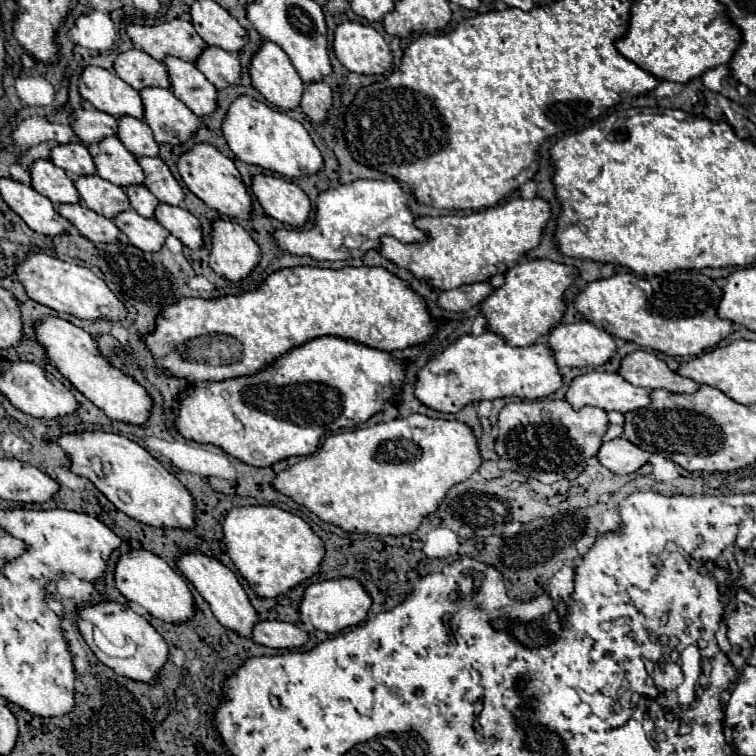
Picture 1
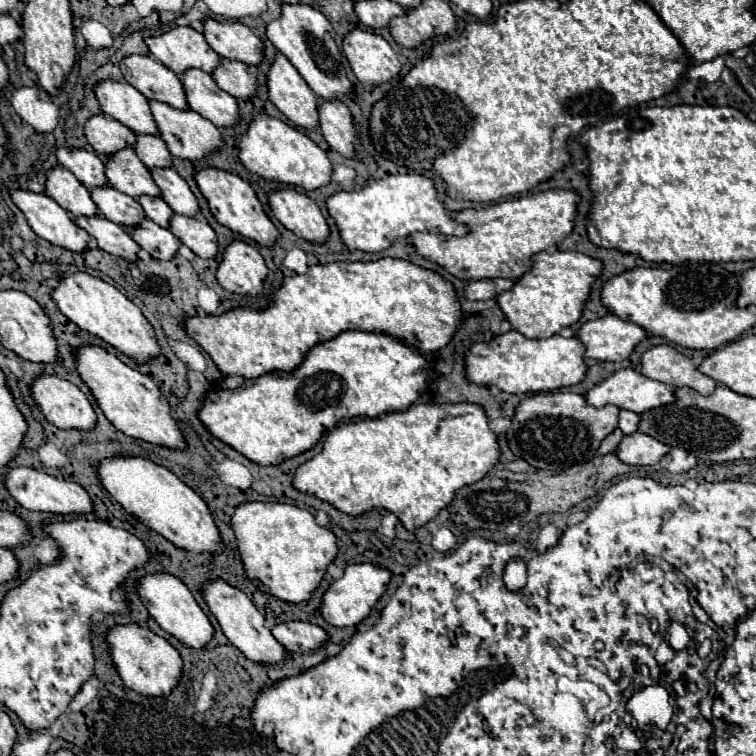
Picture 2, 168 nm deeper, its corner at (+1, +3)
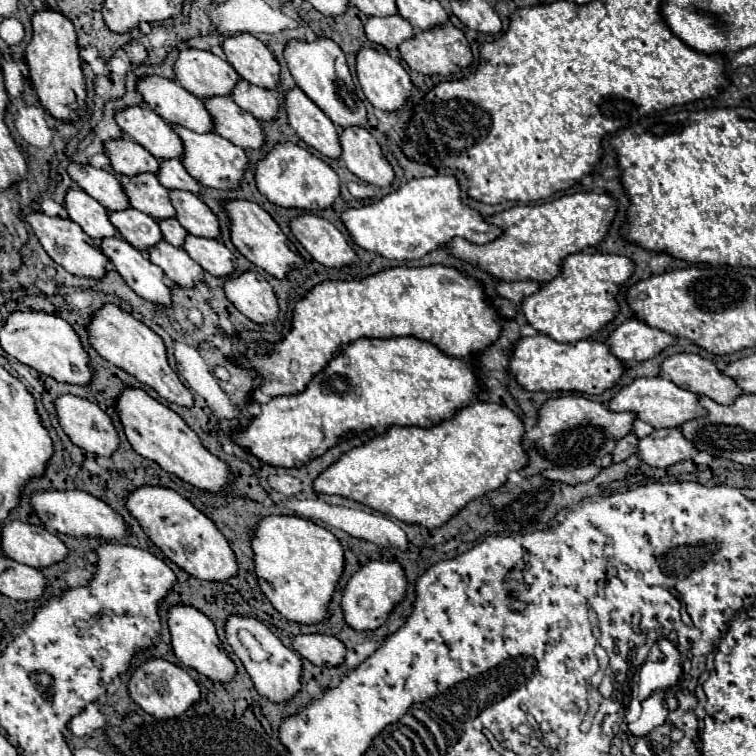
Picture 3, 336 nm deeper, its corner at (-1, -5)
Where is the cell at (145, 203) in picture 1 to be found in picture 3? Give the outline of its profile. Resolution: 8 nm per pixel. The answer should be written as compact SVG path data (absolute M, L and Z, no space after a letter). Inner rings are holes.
M161 218L161 220L157 220L157 224L159 224L161 232L163 232L163 238L165 238L169 244L173 244L173 246L177 246L177 248L183 246L183 240L185 240L185 236L187 236L187 230L185 230L175 218Z

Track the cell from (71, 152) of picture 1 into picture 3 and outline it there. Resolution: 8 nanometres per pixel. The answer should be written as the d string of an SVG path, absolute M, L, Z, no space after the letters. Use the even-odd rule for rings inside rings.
M71 162L67 168L71 180L75 180L91 198L95 198L107 210L125 210L129 200L119 184L119 180L107 170L93 168L91 164Z

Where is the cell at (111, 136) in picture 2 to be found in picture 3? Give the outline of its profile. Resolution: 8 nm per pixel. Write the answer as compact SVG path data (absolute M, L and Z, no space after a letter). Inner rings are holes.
M127 136L105 140L103 146L105 146L107 158L111 160L111 166L119 174L135 176L141 172L155 174L159 170L159 160L151 152L147 152L143 146L129 140Z

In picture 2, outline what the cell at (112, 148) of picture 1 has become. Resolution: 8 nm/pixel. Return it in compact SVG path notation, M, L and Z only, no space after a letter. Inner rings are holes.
M133 148L119 150L107 160L107 178L109 184L133 198L139 198L143 194L147 196L161 196L159 186L151 178L149 168L137 158Z

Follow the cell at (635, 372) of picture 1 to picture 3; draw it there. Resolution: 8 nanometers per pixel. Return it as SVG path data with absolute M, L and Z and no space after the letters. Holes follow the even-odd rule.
M673 354L665 358L661 364L661 376L667 376L679 388L685 388L697 396L707 396L719 404L731 404L741 394L741 388L735 384L733 378L721 374L711 360L701 358L699 354Z

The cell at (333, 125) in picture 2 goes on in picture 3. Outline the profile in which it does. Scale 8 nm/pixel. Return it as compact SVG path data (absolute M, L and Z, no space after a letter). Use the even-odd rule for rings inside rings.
M349 126L339 134L341 162L363 182L375 186L389 186L393 182L393 168L383 158L375 138L361 126Z

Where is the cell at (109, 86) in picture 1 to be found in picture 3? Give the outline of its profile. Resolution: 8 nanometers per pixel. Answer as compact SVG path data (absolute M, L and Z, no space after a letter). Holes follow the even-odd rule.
M127 106L115 112L115 122L123 134L147 148L157 160L181 158L183 144L171 126L147 106Z

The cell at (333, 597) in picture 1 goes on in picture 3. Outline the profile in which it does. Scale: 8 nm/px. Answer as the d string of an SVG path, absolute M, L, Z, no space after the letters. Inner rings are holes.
M369 562L359 572L355 572L349 582L343 588L341 608L343 618L347 626L353 630L375 630L379 628L387 616L391 614L391 608L403 600L405 594L405 574L397 562Z

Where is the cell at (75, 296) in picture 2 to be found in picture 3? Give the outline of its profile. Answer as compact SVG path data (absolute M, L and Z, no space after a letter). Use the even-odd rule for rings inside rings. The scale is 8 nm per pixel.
M107 302L101 308L97 308L91 314L91 320L87 324L87 334L89 334L89 344L103 358L107 358L115 366L123 368L125 372L133 374L139 382L157 390L165 400L177 402L181 406L191 406L193 404L191 392L181 384L179 376L171 370L171 366L167 362L167 352L165 352L163 340L149 326L145 326L143 322L133 318L129 312L125 312L117 304Z

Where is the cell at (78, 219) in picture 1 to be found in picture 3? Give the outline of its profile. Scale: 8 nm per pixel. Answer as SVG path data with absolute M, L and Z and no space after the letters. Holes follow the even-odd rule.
M119 236L103 238L99 248L103 250L103 254L107 254L115 270L123 276L133 292L153 304L171 304L171 290L165 284L163 270L151 264L151 260L145 258L137 248L133 248Z

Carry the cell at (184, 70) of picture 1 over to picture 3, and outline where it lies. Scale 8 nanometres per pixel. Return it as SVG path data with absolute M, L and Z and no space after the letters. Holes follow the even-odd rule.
M211 96L203 100L207 112L213 118L215 134L227 138L241 148L261 148L263 130L259 120L241 110L229 96Z

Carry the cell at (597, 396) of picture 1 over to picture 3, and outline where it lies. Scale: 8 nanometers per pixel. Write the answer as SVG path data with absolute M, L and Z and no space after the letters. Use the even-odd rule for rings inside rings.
M663 376L633 380L629 386L623 386L615 394L615 398L609 400L607 408L611 412L631 410L637 414L639 420L651 424L653 428L675 428L687 420L693 420L693 418L699 418L705 414L705 410L697 404L697 396L693 392L675 386L669 378L663 378Z

